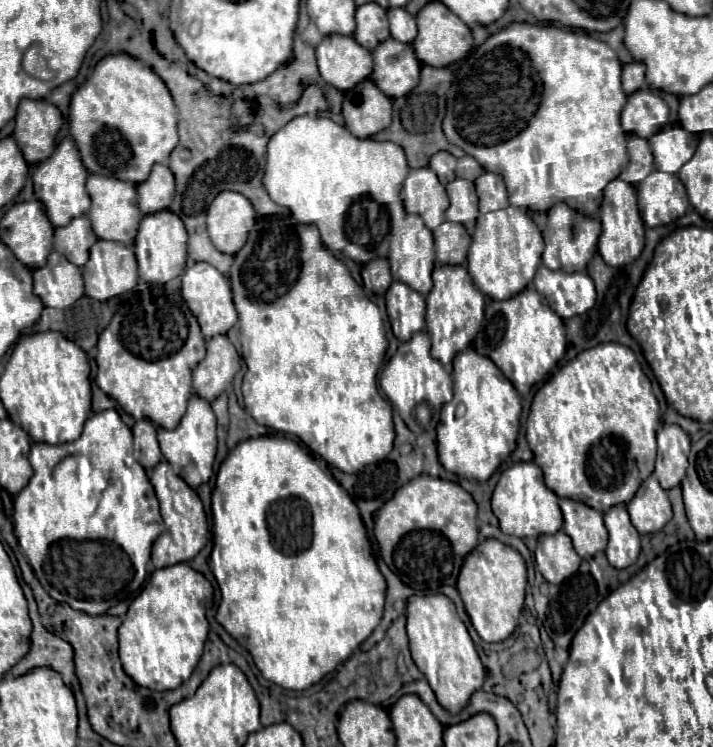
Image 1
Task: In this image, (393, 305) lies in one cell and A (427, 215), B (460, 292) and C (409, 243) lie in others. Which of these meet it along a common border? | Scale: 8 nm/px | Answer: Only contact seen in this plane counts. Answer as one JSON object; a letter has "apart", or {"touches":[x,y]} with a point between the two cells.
{"A":"apart","B":{"touches":[425,313]},"C":{"touches":[411,288]}}

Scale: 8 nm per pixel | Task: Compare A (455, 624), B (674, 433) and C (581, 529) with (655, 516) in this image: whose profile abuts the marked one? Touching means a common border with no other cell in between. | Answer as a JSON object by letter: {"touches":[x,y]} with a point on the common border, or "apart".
{"A":"apart","B":{"touches":[659,483]},"C":"apart"}

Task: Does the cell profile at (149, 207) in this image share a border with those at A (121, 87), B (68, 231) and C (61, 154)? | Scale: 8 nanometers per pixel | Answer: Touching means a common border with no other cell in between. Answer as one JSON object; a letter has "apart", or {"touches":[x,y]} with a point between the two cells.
{"A":{"touches":[150,171]},"B":"apart","C":"apart"}

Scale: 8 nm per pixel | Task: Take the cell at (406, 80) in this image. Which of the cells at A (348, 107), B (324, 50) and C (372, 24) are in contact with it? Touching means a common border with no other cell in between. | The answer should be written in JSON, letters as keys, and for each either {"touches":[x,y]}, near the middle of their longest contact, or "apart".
{"A":{"touches":[379,89]},"B":{"touches":[372,65]},"C":{"touches":[379,42]}}

